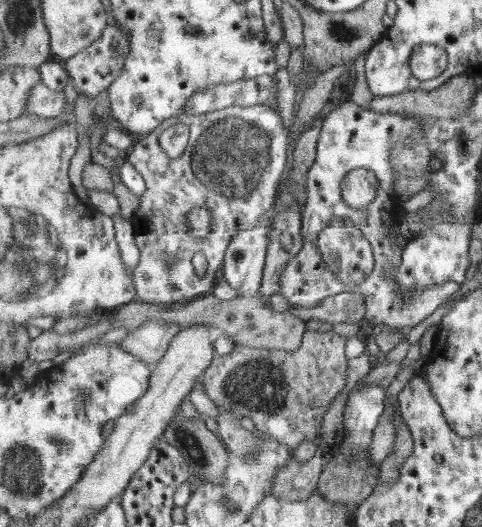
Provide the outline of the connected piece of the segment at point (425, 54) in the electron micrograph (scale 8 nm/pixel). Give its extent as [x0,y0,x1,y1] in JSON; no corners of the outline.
[412,44,448,80]

